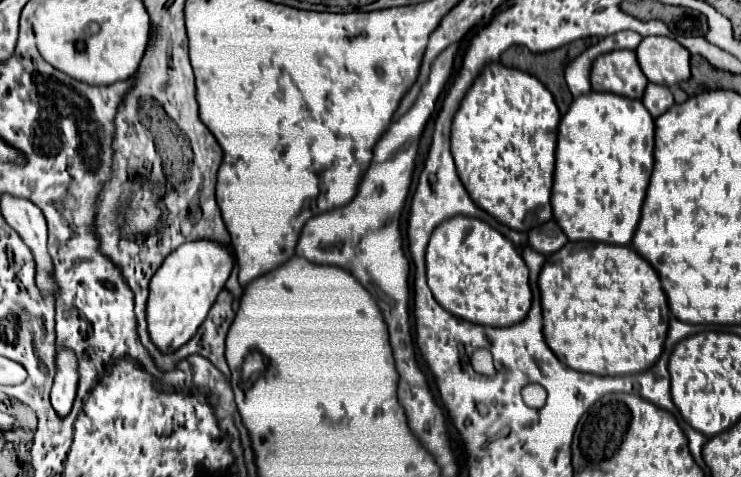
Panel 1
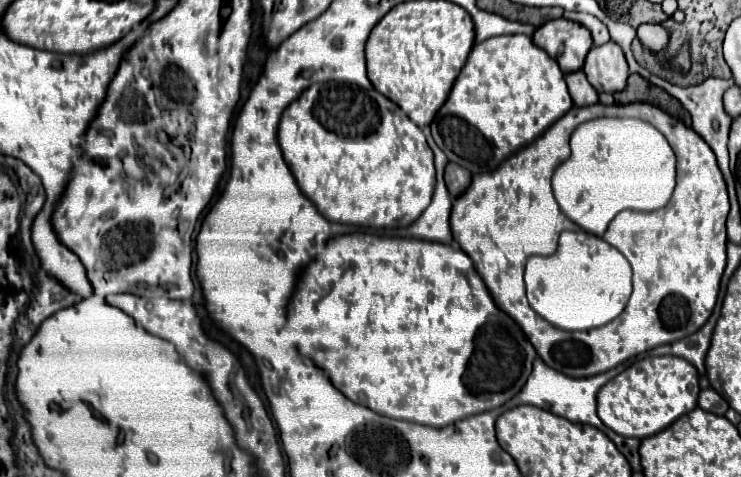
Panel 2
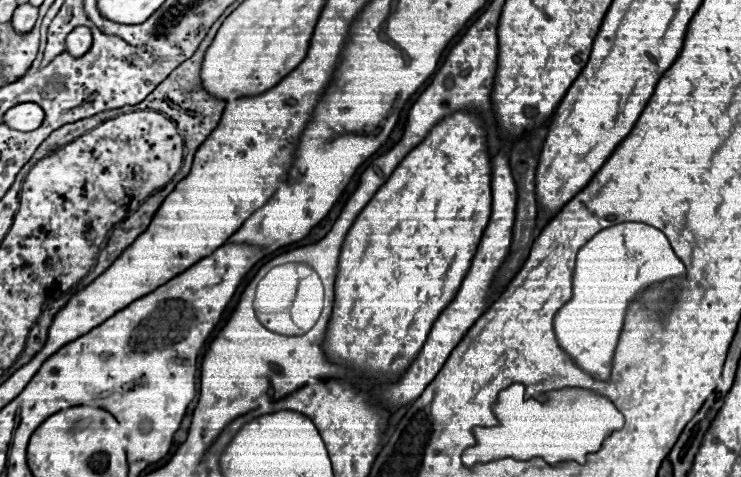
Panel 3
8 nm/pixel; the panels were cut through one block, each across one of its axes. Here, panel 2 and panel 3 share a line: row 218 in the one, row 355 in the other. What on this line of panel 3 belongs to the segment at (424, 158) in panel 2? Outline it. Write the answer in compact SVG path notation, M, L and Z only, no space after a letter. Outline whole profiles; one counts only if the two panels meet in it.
M458 110L444 116L398 164L346 234L336 276L336 302L324 340L324 350L330 360L380 380L396 380L408 364L412 364L436 316L440 316L452 302L452 296L456 296L476 254L482 232L490 220L490 182L492 168L486 130L480 114L472 110Z

